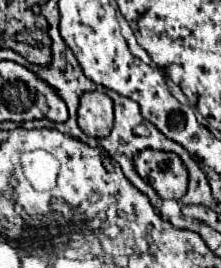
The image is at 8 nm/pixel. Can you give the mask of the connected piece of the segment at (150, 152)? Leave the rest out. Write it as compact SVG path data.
M144 149L142 153L138 153L138 157L134 159L136 171L140 177L148 177L146 181L156 189L156 193L162 199L182 199L186 195L188 189L188 173L186 167L182 163L182 159L176 153L166 153L166 151L154 151L154 149Z

